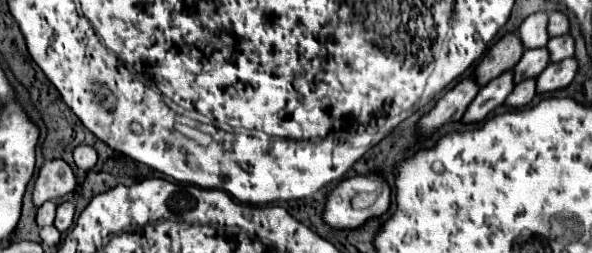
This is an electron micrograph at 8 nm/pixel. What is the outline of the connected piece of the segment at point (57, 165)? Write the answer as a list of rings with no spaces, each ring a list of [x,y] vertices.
[[[62,159],[44,161],[44,165],[38,171],[38,177],[34,181],[34,193],[32,203],[34,207],[42,207],[46,201],[60,199],[68,195],[76,187],[76,177],[68,163]]]

